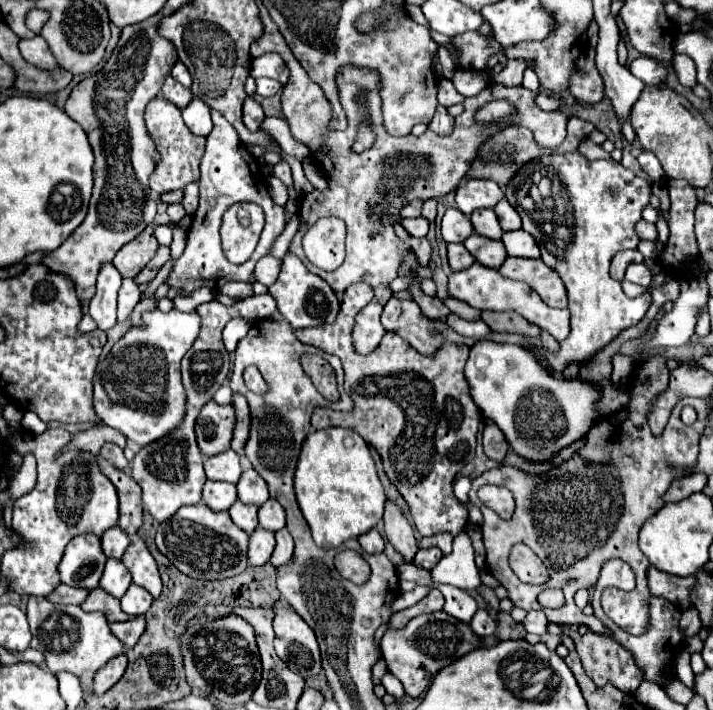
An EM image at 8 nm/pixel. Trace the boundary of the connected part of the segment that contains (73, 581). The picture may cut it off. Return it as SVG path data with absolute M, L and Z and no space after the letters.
M77 535L69 541L59 565L61 581L71 587L95 589L103 575L105 553L97 535Z

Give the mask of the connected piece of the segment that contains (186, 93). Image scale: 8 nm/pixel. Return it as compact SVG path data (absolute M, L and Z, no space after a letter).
M167 77L161 89L161 95L165 99L169 99L171 103L175 103L179 109L185 109L187 103L193 99L193 93L189 89L185 89L179 81L175 81L173 77Z

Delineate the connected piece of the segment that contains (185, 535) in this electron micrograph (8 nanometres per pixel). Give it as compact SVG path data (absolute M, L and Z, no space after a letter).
M205 503L181 507L181 511L177 511L177 515L173 515L165 523L161 523L159 529L157 529L157 547L159 547L159 551L181 573L185 573L193 579L227 579L227 577L233 577L233 575L239 575L241 571L245 571L245 567L247 567L247 559L245 559L247 541L249 541L249 535L245 531L241 531L231 521L227 511L211 511Z

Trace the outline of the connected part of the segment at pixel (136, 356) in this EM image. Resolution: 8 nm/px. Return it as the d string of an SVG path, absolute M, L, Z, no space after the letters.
M149 311L143 313L143 323L145 329L131 327L111 349L111 353L105 357L103 363L97 365L97 375L95 375L95 393L93 393L93 405L97 417L107 425L117 431L121 431L129 443L135 443L139 447L145 447L169 433L173 433L183 417L185 417L185 387L181 383L181 359L193 345L193 341L199 335L201 329L201 319L195 311L191 313L179 313L179 311Z

